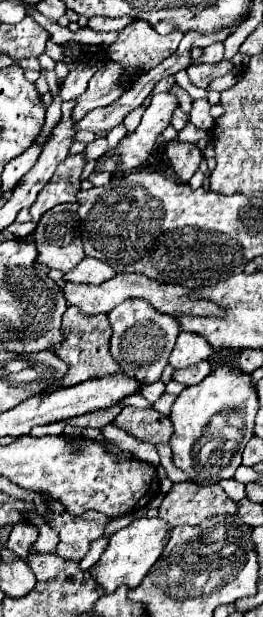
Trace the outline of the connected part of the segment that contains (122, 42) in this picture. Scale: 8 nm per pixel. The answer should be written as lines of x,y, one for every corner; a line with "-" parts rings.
132,21
124,31
120,31
118,41
108,47
108,55
112,61
124,63
126,69
152,69
178,49
182,37
182,31
158,35
146,21

